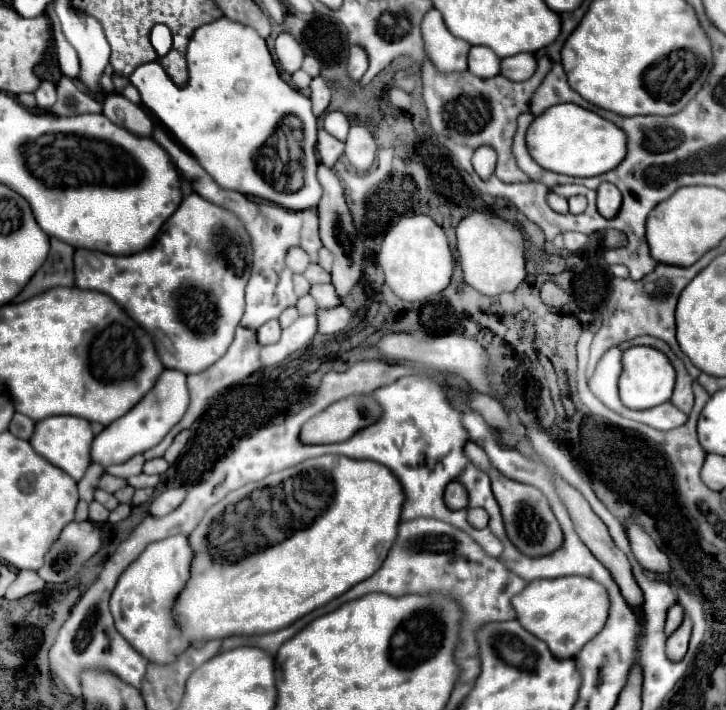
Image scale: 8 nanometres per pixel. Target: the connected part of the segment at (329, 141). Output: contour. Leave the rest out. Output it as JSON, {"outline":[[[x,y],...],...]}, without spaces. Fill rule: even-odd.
{"outline":[[[318,129],[318,145],[316,145],[316,149],[318,149],[322,165],[332,167],[336,163],[336,159],[344,151],[344,143],[338,141],[338,139],[334,139],[332,135],[328,135],[324,129]]]}

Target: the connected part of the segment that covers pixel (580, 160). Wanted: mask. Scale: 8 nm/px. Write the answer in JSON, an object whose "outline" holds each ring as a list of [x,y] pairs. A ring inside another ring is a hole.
{"outline":[[[562,103],[548,107],[538,115],[528,131],[526,145],[532,159],[554,173],[574,175],[574,177],[594,177],[610,171],[626,155],[626,135],[614,123],[602,119],[594,111],[588,111],[574,103]]]}

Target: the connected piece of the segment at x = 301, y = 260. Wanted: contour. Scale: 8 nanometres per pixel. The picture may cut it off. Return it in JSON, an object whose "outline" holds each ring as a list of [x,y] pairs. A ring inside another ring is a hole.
{"outline":[[[300,247],[288,249],[288,253],[286,253],[286,265],[292,267],[294,273],[302,273],[304,267],[308,267],[308,263],[310,263],[310,257]]]}

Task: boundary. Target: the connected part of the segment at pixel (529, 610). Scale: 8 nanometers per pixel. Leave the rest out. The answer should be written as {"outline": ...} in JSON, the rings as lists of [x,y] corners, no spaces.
{"outline":[[[558,577],[558,579],[534,579],[524,591],[512,597],[518,623],[540,637],[556,659],[574,657],[588,639],[592,639],[604,619],[608,617],[608,595],[604,587],[588,577]]]}

